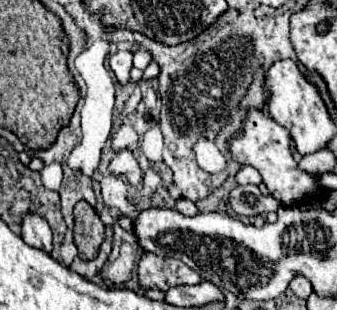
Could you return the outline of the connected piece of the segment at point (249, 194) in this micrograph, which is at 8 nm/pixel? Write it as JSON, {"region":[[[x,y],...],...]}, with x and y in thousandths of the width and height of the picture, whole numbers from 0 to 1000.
{"region":[[[700,600],[682,619],[682,671],[712,697],[766,697],[819,677],[819,645],[807,632],[777,632],[766,600]]]}

